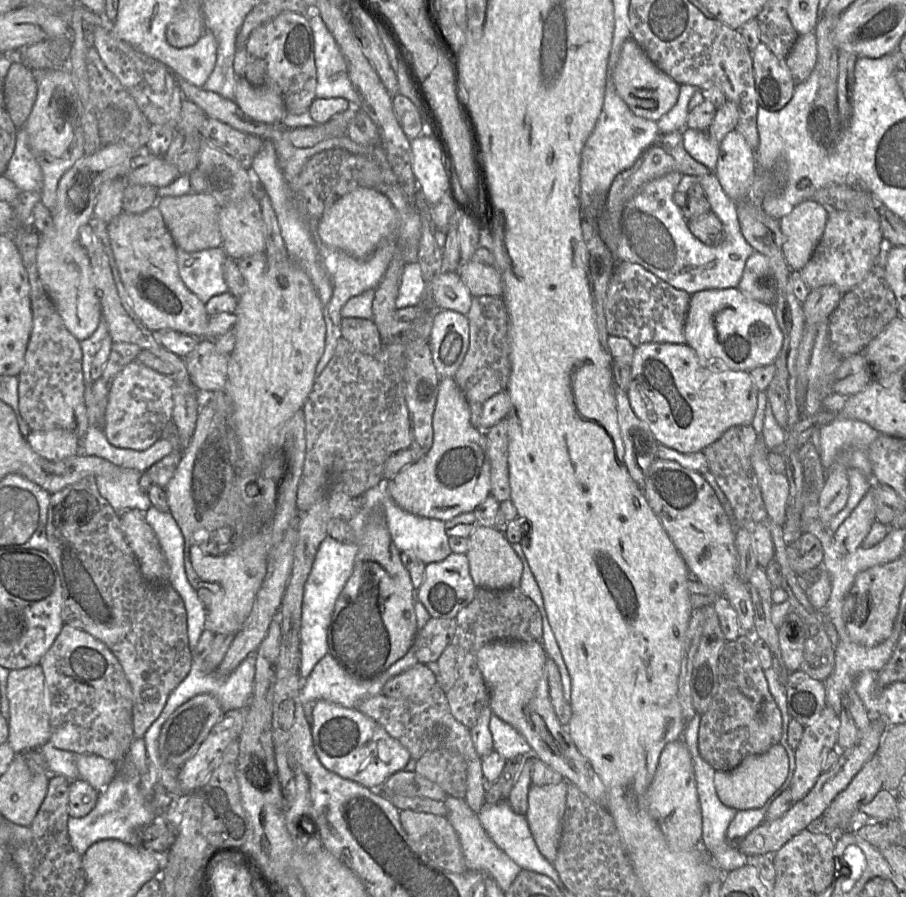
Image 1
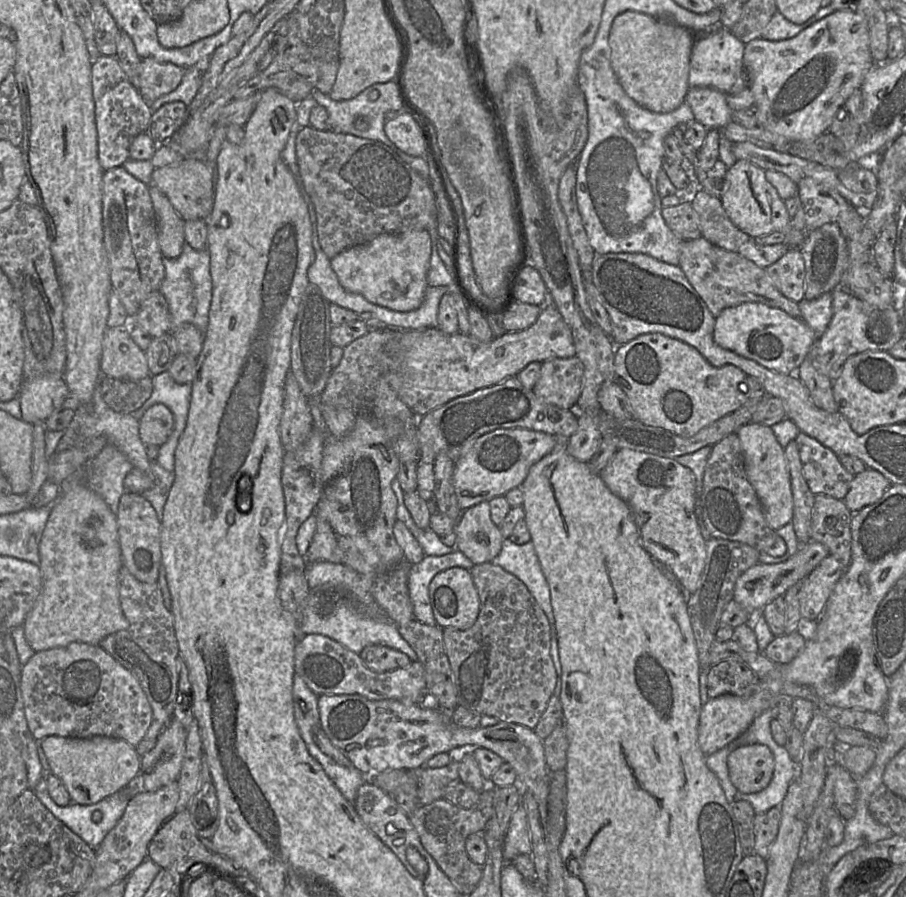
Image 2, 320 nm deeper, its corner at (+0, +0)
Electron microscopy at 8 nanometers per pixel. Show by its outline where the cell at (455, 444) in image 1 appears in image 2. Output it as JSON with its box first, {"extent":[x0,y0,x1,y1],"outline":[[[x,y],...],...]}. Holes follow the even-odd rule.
{"extent":[453,428,557,511],"outline":[[[525,428],[498,429],[477,438],[454,464],[453,486],[459,508],[464,511],[520,487],[529,469],[551,453],[556,443],[557,438],[554,435]]]}

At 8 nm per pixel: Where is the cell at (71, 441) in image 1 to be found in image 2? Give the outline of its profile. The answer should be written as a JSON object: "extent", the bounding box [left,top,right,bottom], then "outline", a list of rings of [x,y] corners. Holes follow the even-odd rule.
{"extent":[20,375,70,423],"outline":[[[43,375],[24,380],[20,390],[22,419],[29,423],[43,423],[57,411],[70,391],[64,375]]]}

